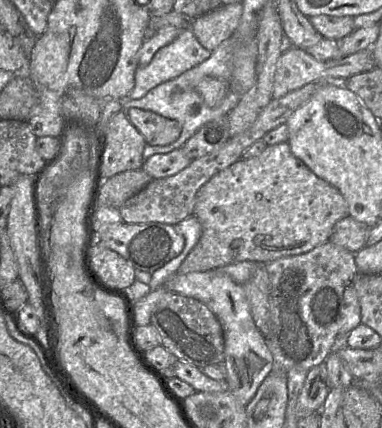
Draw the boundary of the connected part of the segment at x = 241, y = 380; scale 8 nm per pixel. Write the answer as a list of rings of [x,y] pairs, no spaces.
[[[219,270],[177,273],[163,285],[174,293],[191,297],[205,304],[221,324],[224,336],[224,362],[228,390],[244,406],[252,400],[263,380],[273,369],[273,356],[264,335],[257,328],[243,284],[235,282]]]

